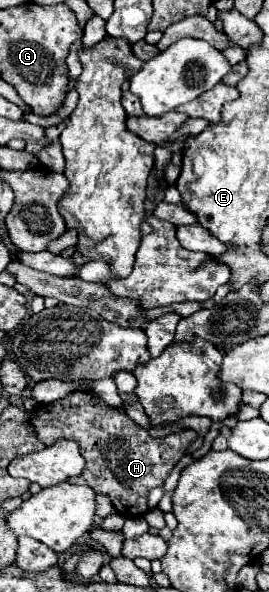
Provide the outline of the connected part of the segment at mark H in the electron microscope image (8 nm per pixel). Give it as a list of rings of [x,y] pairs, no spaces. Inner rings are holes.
[[[70,393],[68,397],[38,407],[32,415],[32,425],[38,431],[38,439],[44,445],[52,445],[58,439],[74,439],[80,443],[80,451],[86,459],[86,467],[80,477],[72,477],[72,483],[84,483],[94,493],[110,497],[116,513],[122,517],[142,517],[148,511],[146,495],[150,489],[164,485],[174,465],[186,455],[186,449],[196,441],[196,431],[184,429],[166,439],[152,439],[148,431],[136,425],[122,407],[106,405],[96,393]]]

